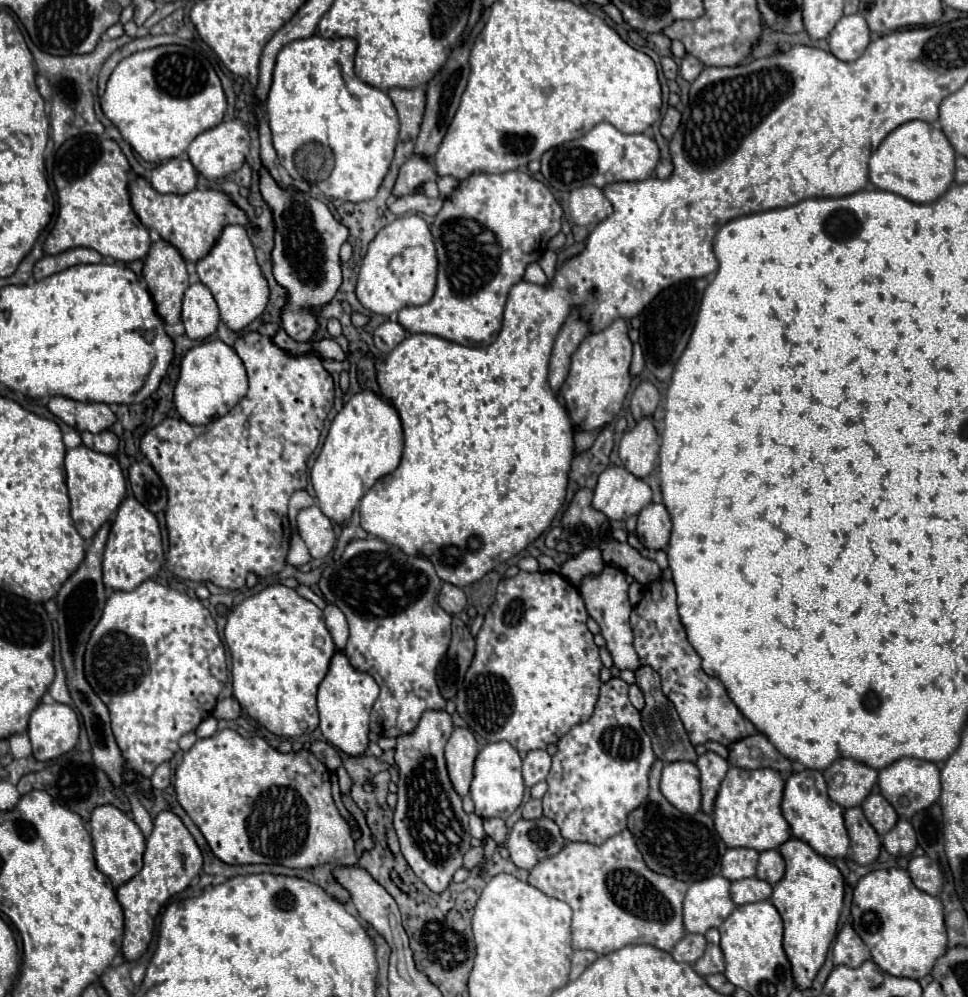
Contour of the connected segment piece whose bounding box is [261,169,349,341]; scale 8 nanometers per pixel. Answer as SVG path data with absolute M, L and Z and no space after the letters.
M261 169L261 193L263 199L273 207L275 219L275 249L273 275L289 291L287 305L283 307L283 329L295 341L311 341L315 337L317 319L309 311L311 307L323 307L333 299L341 285L341 261L339 247L347 241L349 231L333 219L327 205L293 189L281 191L267 169Z

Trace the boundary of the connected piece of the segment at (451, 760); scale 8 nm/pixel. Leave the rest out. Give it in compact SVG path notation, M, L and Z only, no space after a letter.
M455 729L445 745L445 759L447 759L447 771L449 779L455 787L455 791L465 797L469 795L469 785L473 779L473 763L477 757L477 741L467 729Z

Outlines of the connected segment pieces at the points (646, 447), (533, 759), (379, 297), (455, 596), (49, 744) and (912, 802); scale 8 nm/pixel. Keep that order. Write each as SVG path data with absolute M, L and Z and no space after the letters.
M641 419L631 431L627 431L619 443L619 457L635 477L643 479L655 469L659 455L657 431L649 419Z
M529 751L527 757L523 759L523 779L527 787L537 785L547 777L551 769L551 757L547 751Z
M405 215L383 227L369 243L359 271L357 297L369 311L391 315L409 305L425 305L433 297L435 277L437 255L429 225L419 215Z
M443 583L441 587L441 593L439 593L439 605L449 613L449 615L457 615L465 609L467 605L467 599L465 599L465 593L455 587L455 585L449 585L449 583Z
M41 703L31 713L27 735L33 745L33 757L37 761L51 761L77 745L79 719L69 705Z
M903 757L889 767L879 771L879 789L881 795L895 807L899 817L913 817L917 811L931 807L937 803L939 793L941 793L941 781L939 781L939 769L931 761L921 761L921 759L911 759Z

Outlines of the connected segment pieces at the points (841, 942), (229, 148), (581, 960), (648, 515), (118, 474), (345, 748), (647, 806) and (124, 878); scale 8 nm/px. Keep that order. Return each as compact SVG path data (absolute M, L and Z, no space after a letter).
M845 923L833 947L833 963L859 967L867 959L869 959L869 947L861 941L861 937L857 937L851 923Z
M231 119L231 121L223 121L221 125L203 131L201 135L197 135L193 139L193 143L187 149L187 157L193 163L193 167L197 169L197 173L209 180L222 180L235 173L237 169L241 169L241 165L245 163L245 157L249 153L249 133L245 129L245 125L239 119Z
M573 951L573 961L571 961L571 975L569 979L575 981L599 955L593 951Z
M651 503L637 517L637 535L649 551L667 549L671 533L671 517L663 503Z
M79 445L79 447L67 451L65 469L67 469L69 499L71 499L71 517L73 517L77 533L85 541L89 541L97 533L97 529L113 517L115 509L123 501L125 477L123 477L123 471L115 457L97 453L85 445Z
M335 653L331 659L331 667L327 677L323 679L317 695L319 705L319 717L321 717L321 733L323 737L337 749L341 749L347 755L363 755L369 745L369 713L379 697L379 685L375 679L367 673L359 673L351 667L345 653Z
M661 761L653 765L649 773L649 797L629 815L627 823L627 829L633 833L645 863L655 873L669 875L679 881L701 881L719 875L721 857L725 855L727 847L713 827L713 817L703 811L697 811L695 815L679 813L659 791L661 767Z
M101 805L91 813L91 837L93 837L93 851L97 869L115 885L125 885L131 877L135 877L143 867L143 853L145 853L145 837L137 823L129 819L123 811L113 805Z

